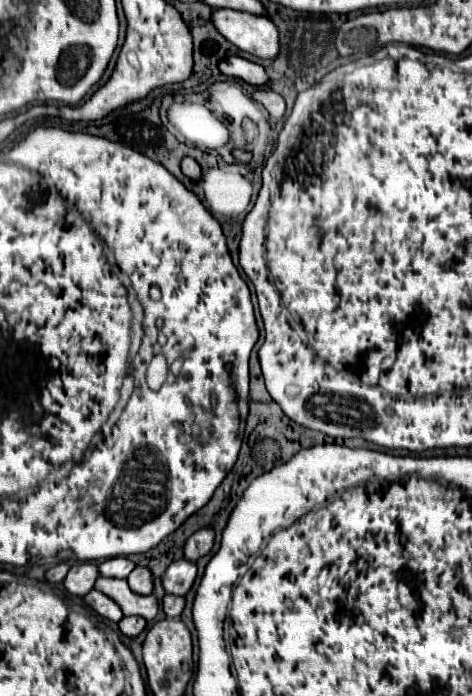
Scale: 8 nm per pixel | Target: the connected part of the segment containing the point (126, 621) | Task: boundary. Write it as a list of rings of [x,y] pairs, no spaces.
[[[124,617],[118,627],[126,637],[136,637],[146,627],[146,621],[142,617]]]

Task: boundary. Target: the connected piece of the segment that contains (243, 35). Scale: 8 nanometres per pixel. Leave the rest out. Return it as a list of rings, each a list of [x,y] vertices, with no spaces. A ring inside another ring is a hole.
[[[212,9],[212,23],[226,41],[254,57],[272,59],[278,53],[278,31],[264,15],[234,9]]]

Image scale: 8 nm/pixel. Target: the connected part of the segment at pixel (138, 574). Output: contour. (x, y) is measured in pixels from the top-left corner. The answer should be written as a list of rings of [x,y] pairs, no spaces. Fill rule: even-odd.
[[[136,567],[128,575],[128,585],[138,595],[150,595],[152,593],[152,575],[150,575],[150,571],[144,569],[144,567]]]

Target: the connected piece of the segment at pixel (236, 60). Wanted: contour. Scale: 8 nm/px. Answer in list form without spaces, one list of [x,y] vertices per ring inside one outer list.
[[[226,57],[218,63],[218,69],[228,75],[228,77],[236,77],[236,79],[242,79],[250,85],[264,85],[268,81],[268,75],[264,71],[262,65],[258,63],[252,63],[248,59],[242,59],[242,57]]]

